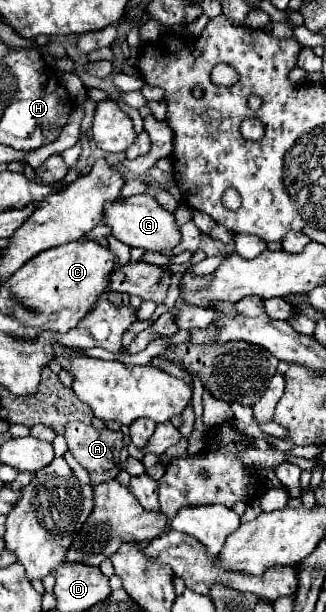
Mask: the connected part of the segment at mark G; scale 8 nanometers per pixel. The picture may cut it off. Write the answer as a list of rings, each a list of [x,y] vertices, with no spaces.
[[[133,195],[127,199],[115,199],[107,201],[103,209],[103,223],[111,227],[111,233],[115,239],[129,247],[139,247],[145,251],[159,251],[165,255],[171,255],[171,249],[179,243],[179,229],[175,225],[173,213],[165,211],[155,197],[151,195]]]

